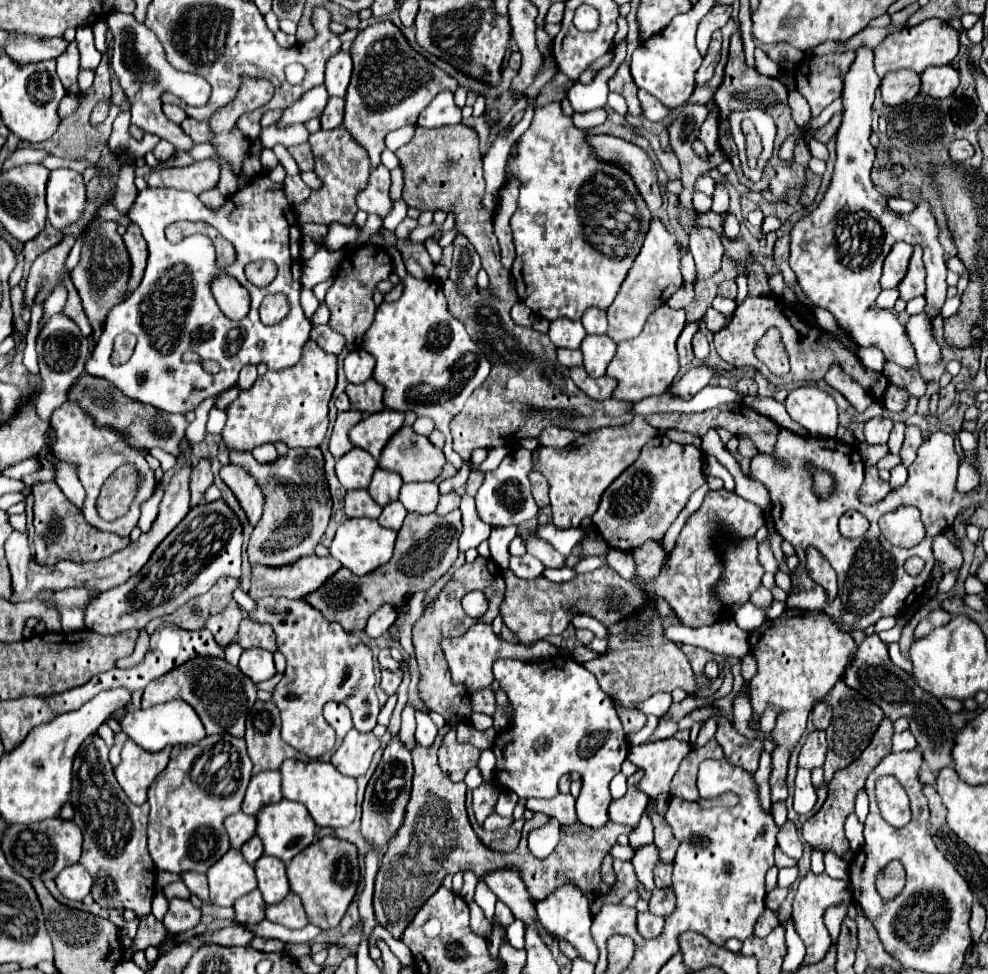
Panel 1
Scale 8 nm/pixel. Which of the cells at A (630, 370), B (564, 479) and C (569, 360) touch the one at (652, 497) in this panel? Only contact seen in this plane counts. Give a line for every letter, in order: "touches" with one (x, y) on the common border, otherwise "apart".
A: apart
B: touches (621, 473)
C: apart

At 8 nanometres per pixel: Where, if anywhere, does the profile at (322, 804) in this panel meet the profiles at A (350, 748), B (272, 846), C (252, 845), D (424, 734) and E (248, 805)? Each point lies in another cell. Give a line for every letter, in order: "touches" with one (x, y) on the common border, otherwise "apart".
A: touches (340, 771)
B: touches (304, 807)
C: apart
D: apart
E: touches (280, 784)

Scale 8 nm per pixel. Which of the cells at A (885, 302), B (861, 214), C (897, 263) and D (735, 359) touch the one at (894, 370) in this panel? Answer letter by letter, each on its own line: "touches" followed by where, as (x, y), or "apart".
A: apart
B: touches (901, 365)
C: apart
D: touches (886, 376)

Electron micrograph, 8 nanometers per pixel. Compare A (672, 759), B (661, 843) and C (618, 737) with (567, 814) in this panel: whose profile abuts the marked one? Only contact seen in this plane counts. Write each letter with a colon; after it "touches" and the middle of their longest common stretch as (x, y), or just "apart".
A: apart
B: apart
C: touches (544, 799)

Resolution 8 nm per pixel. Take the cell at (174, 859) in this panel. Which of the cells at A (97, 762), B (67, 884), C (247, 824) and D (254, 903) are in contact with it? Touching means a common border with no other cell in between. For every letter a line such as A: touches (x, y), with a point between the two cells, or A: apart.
A: touches (147, 837)
B: apart
C: touches (226, 830)
D: apart

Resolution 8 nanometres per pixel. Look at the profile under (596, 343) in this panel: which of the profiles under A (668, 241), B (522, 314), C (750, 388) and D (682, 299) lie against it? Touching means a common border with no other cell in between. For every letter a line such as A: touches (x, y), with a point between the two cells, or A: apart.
A: touches (610, 338)
B: apart
C: apart
D: apart

